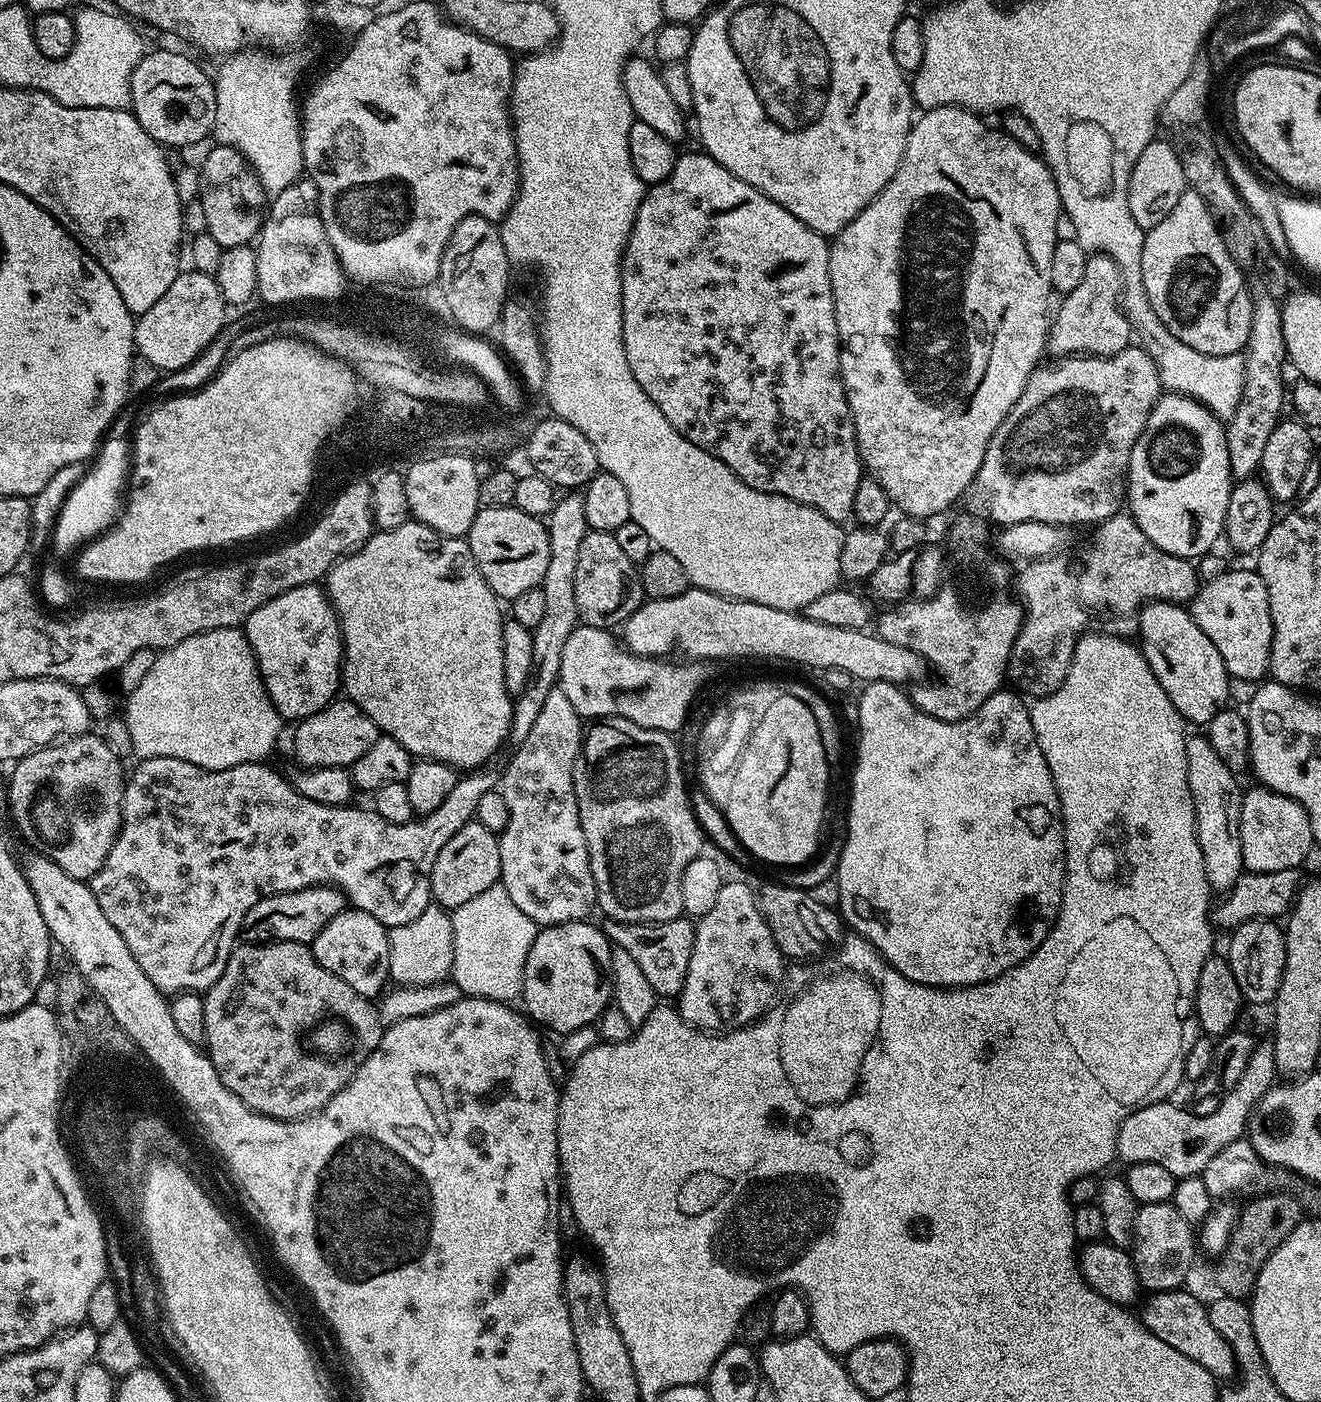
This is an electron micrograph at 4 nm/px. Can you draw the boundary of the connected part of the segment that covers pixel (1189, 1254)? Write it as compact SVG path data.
M1170 1202L1139 1205L1132 1227L1130 1255L1136 1277L1149 1293L1169 1292L1179 1288L1191 1274L1192 1263L1198 1257L1198 1236L1194 1225L1186 1222L1186 1218L1182 1218L1182 1214L1178 1214Z

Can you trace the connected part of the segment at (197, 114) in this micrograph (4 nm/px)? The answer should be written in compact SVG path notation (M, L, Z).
M164 48L157 52L145 51L132 75L130 94L132 115L138 118L142 130L146 130L146 134L150 134L150 138L157 140L165 149L188 148L213 135L216 126L216 85L213 77L209 73L207 76L190 57L180 52L167 52Z

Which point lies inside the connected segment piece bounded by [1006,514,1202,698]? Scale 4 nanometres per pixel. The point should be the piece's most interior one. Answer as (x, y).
(1114, 577)

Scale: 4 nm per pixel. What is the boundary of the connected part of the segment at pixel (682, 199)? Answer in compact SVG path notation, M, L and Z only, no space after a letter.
M703 150L677 155L670 178L651 185L644 193L644 200L638 206L634 226L630 230L628 245L624 251L624 262L620 265L622 278L622 338L626 350L626 362L630 362L630 374L638 386L646 390L646 398L666 414L670 426L681 432L687 440L702 450L714 454L746 486L762 490L766 494L782 494L799 504L814 506L826 518L844 522L852 516L854 494L858 491L860 477L866 469L860 458L854 422L846 398L844 383L840 377L840 339L834 314L834 294L830 286L830 244L806 226L790 210L778 206L766 194L754 186L742 182L726 166Z

